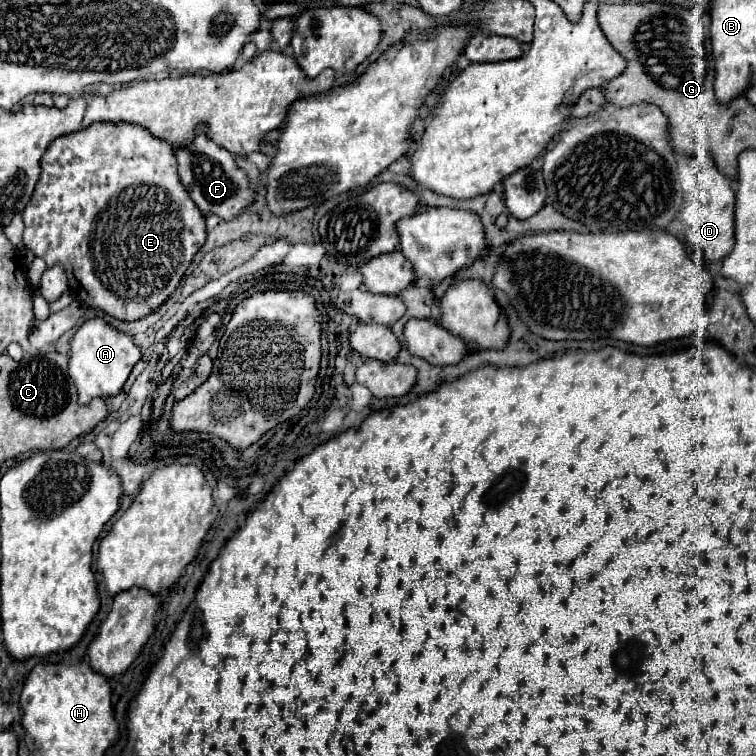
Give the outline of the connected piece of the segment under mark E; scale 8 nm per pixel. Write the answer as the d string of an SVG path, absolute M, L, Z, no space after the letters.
M91 123L83 131L75 131L71 135L61 135L59 139L51 141L51 147L47 147L43 159L41 159L41 175L39 183L35 185L35 191L27 203L27 209L23 211L23 223L25 223L25 233L23 233L23 243L27 249L31 249L37 257L45 259L47 267L61 263L67 271L69 277L69 291L75 299L79 299L87 307L103 309L105 313L123 319L123 321L135 321L151 311L155 311L179 285L181 277L185 275L193 255L201 249L205 243L205 221L203 213L197 209L197 205L191 201L187 189L181 185L179 175L177 175L177 163L173 157L173 147L163 141L155 139L145 127L137 127L135 123Z

